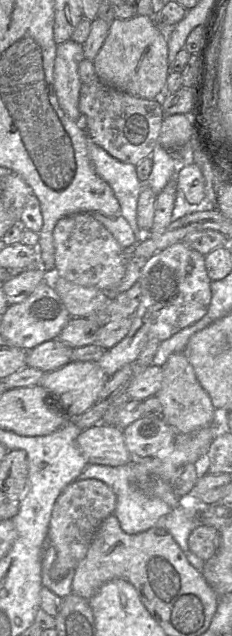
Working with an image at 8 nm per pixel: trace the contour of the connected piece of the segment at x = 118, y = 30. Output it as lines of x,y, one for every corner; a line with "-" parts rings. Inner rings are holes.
149,16
116,17
110,23
93,65
99,80
112,88
145,99
160,97
169,75
167,34
161,32
154,18

